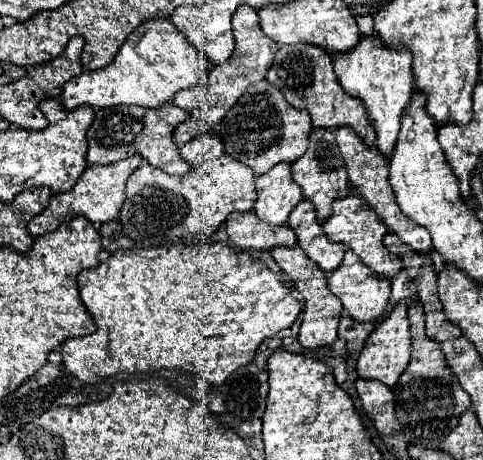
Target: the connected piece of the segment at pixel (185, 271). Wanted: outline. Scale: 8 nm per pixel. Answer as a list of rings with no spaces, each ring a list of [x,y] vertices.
[[[224,242],[128,248],[116,250],[92,270],[82,270],[78,274],[78,290],[96,322],[96,332],[82,338],[68,338],[62,344],[66,370],[82,382],[100,384],[120,372],[180,368],[200,374],[212,384],[222,384],[236,368],[252,362],[256,348],[266,336],[290,328],[300,314],[300,302],[292,296],[290,284],[252,254],[236,250]]]

